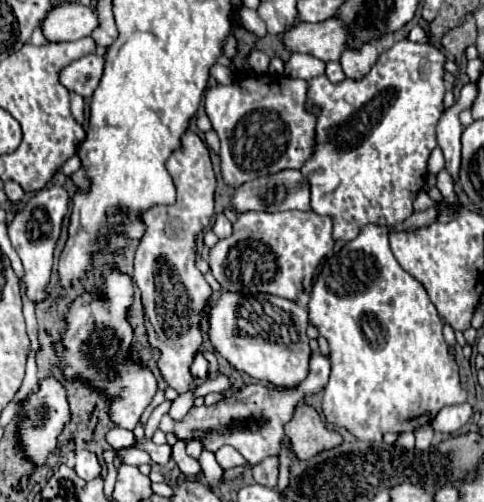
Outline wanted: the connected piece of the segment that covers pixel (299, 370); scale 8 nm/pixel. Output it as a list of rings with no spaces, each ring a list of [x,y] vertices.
[[[221,291],[215,305],[209,309],[207,335],[209,335],[211,347],[215,349],[215,353],[225,357],[235,369],[245,371],[247,375],[255,377],[257,381],[267,381],[267,383],[273,383],[275,387],[297,387],[297,383],[301,383],[301,379],[305,379],[305,375],[309,371],[309,357],[311,357],[309,339],[305,335],[307,309],[299,307],[297,303],[293,303],[289,299],[273,297],[273,305],[277,305],[279,309],[289,313],[293,329],[295,329],[295,337],[273,337],[273,339],[241,337],[239,329],[237,329],[237,305],[241,303],[241,299],[243,299],[241,293]]]

